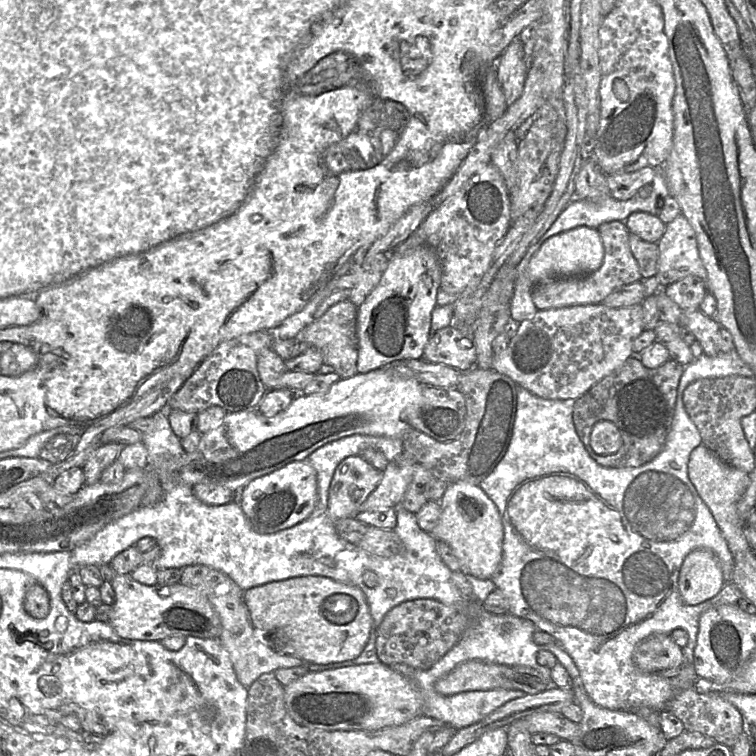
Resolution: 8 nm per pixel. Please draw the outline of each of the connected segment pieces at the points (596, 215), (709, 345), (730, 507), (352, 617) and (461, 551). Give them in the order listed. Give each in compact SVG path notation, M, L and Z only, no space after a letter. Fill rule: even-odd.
M656 172L656 175L652 183L653 191L647 198L641 198L639 191L636 195L628 200L617 200L612 195L607 198L591 202L582 199L573 199L571 203L559 214L556 221L552 226L543 234L543 236L538 240L536 244L532 246L534 249L534 254L540 250L542 245L551 237L566 232L568 230L574 229L580 226L586 226L590 228L598 229L602 224L612 222L612 221L622 221L625 222L626 219L634 212L648 212L650 214L659 215L659 212L663 206L664 200L670 196L669 190L665 181L665 178L661 172Z
M699 309L682 311L682 321L679 324L687 326L700 343L703 354L715 357L720 354L718 347L718 332L720 329L712 317L703 314Z
M701 444L693 449L690 454L688 475L699 496L710 509L727 542L734 562L738 558L741 558L741 556L745 556L745 552L751 552L752 549L744 535L743 520L740 518L737 510L738 501L743 496L749 484L749 474L727 464L706 446Z
M299 576L270 582L244 591L244 601L260 638L276 652L297 657L304 664L326 665L355 660L370 637L372 618L363 591L328 577Z
M459 481L446 489L440 507L440 520L430 535L450 546L464 574L492 580L501 565L504 537L501 516L494 502L480 486Z

